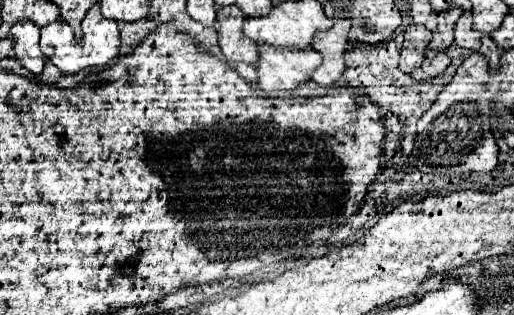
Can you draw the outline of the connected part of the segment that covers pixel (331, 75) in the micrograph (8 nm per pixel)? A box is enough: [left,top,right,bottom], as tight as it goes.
[310,20,350,84]

